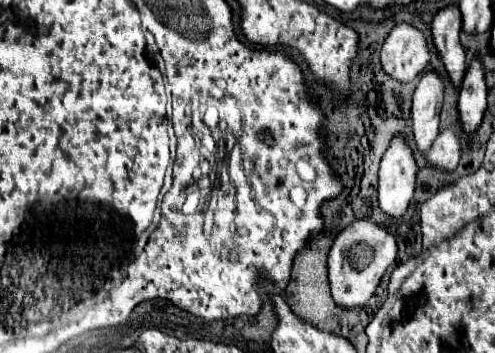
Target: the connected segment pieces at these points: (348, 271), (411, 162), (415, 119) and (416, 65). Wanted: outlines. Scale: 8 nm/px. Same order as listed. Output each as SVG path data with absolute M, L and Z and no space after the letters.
M359 219L351 223L347 229L343 229L327 259L329 267L329 285L331 285L331 295L337 307L343 309L353 309L361 307L369 301L369 297L375 293L383 273L387 271L389 265L393 265L397 259L397 243L391 233L387 233L381 225L373 223L371 219Z
M395 137L381 159L379 169L379 209L395 219L401 219L415 191L415 159L403 137Z
M435 71L425 73L413 93L411 123L413 141L421 155L427 155L439 135L439 111L443 103L443 81Z
M401 23L393 27L381 49L383 71L401 83L413 81L429 63L429 47L421 31Z

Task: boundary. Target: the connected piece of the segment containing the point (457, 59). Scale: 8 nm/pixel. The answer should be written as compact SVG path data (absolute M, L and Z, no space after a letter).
M457 5L441 9L433 23L431 23L431 35L433 35L433 45L443 61L445 73L449 75L453 87L459 91L463 77L465 77L465 51L459 43L459 33L461 33L461 13Z

